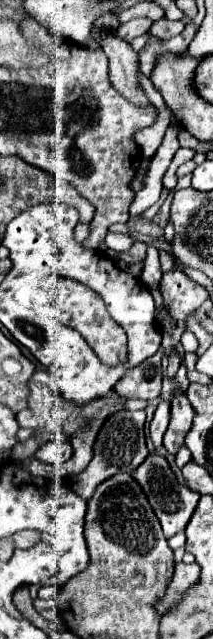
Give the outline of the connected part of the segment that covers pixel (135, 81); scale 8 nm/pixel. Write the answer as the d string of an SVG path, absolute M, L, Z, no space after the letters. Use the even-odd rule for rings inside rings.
M116 35L102 37L102 51L110 61L110 81L122 93L122 97L126 97L132 105L148 107L150 101L138 77L138 53Z

